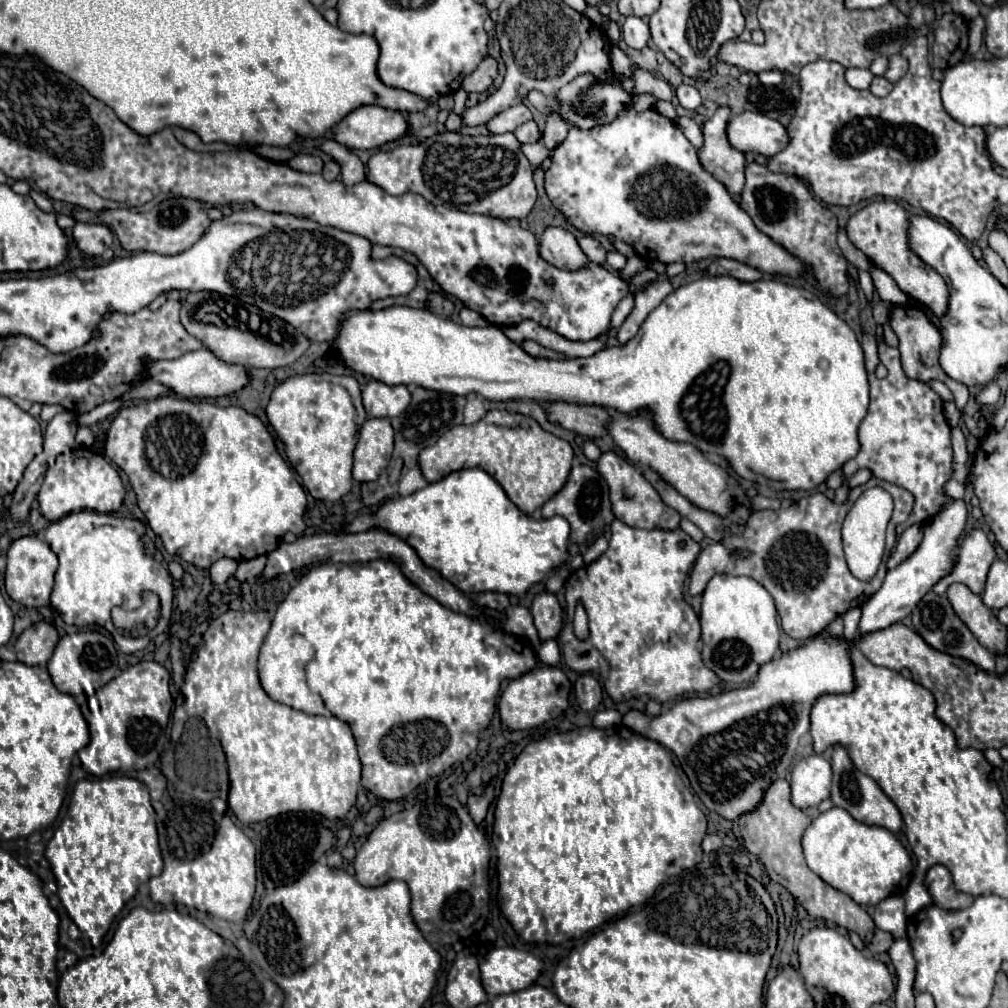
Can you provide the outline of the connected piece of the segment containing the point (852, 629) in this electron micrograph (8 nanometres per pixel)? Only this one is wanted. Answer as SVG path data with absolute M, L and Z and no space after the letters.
M851 608L847 610L841 618L843 618L843 624L845 624L845 638L847 640L853 640L855 634L857 634L857 622L859 622L859 616L861 616L861 610L859 608Z

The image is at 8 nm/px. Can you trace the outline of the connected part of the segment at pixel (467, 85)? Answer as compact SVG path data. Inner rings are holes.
M487 56L471 76L463 78L461 88L465 92L485 92L493 84L495 76L497 76L497 60L493 56Z

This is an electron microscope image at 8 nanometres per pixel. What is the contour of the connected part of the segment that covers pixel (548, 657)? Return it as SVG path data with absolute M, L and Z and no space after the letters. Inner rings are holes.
M545 640L545 642L541 644L541 648L539 648L537 654L539 654L539 660L541 660L541 662L545 662L545 664L549 664L549 666L555 666L555 664L559 662L559 658L561 658L557 640Z

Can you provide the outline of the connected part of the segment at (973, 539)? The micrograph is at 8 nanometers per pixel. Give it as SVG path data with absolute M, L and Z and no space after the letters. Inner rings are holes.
M981 528L971 530L969 534L965 534L959 550L957 550L957 560L951 568L949 574L945 574L935 586L933 592L935 594L945 594L947 586L953 582L961 582L965 584L971 592L981 594L985 588L985 580L987 580L987 572L995 560L995 548L989 542L987 534Z

